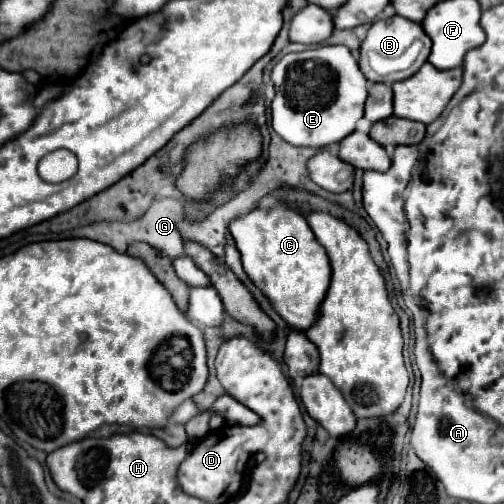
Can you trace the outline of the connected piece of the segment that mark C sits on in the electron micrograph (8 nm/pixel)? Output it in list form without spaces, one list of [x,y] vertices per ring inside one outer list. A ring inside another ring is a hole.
[[[276,202],[272,208],[254,208],[228,226],[250,280],[270,298],[276,312],[296,330],[306,330],[318,318],[320,304],[330,286],[330,262],[326,250],[314,238],[306,218]]]

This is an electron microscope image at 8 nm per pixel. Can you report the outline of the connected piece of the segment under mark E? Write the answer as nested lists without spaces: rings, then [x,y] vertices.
[[[320,46],[302,52],[292,52],[280,58],[270,74],[276,94],[272,100],[272,128],[292,146],[326,148],[338,144],[356,130],[356,122],[364,116],[364,102],[368,92],[368,80],[358,68],[358,62],[346,46]]]

